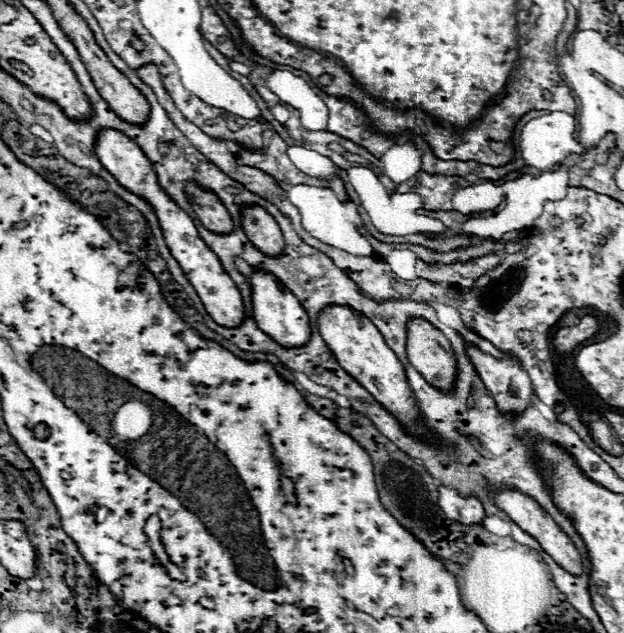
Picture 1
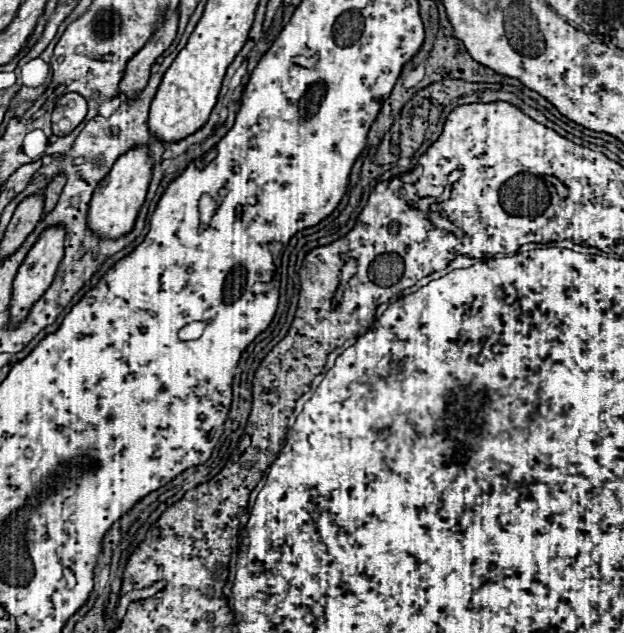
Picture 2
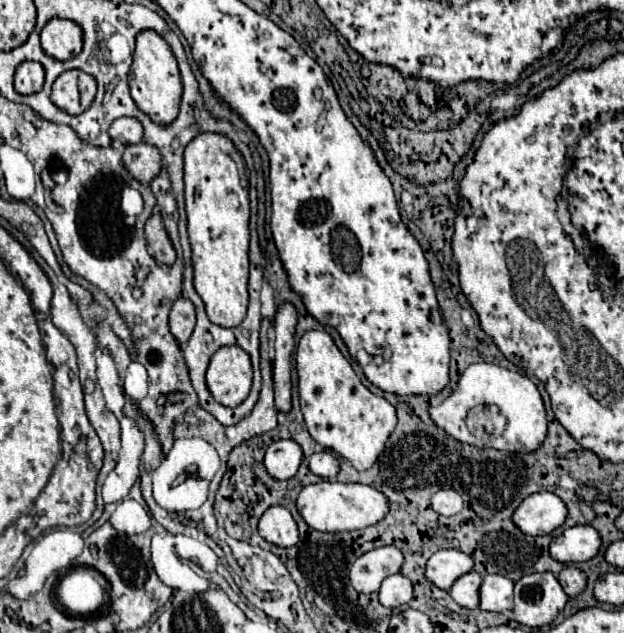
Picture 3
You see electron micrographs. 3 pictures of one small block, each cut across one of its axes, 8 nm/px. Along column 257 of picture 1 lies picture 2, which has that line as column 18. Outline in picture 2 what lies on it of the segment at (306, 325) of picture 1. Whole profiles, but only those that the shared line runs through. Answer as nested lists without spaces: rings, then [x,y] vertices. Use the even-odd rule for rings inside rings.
[[[54,224],[54,226],[46,228],[40,234],[40,238],[36,240],[36,244],[30,248],[26,260],[22,262],[22,266],[14,278],[14,294],[12,294],[12,302],[10,302],[10,326],[18,324],[18,320],[24,320],[26,312],[30,312],[34,300],[38,300],[38,296],[42,296],[42,292],[46,292],[46,288],[52,284],[56,268],[64,258],[64,240],[66,240],[66,228],[62,224]]]

